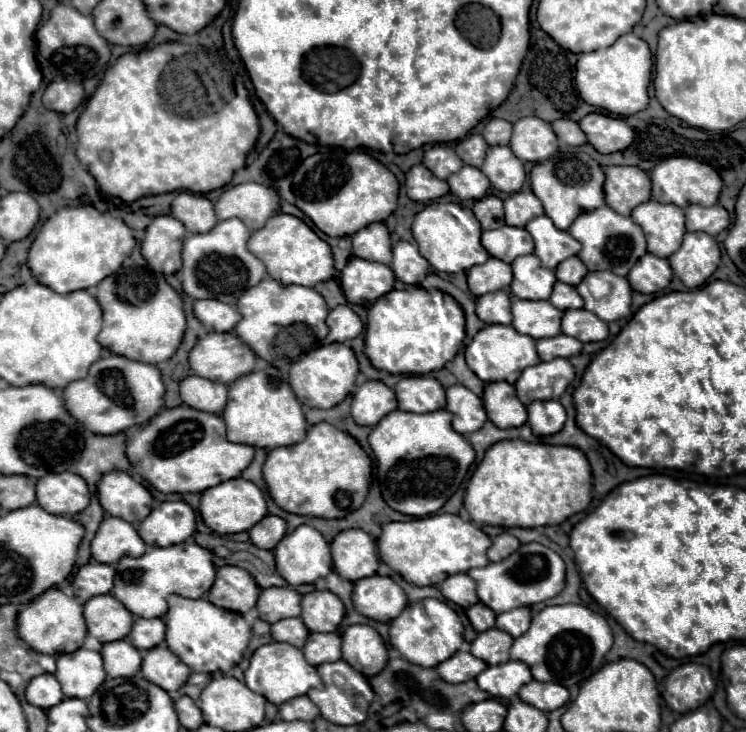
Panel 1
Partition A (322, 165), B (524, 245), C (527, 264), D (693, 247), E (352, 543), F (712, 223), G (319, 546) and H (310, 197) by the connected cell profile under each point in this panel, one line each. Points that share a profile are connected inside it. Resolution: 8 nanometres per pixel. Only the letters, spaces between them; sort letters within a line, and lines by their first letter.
A H
B
C
D
E
F
G

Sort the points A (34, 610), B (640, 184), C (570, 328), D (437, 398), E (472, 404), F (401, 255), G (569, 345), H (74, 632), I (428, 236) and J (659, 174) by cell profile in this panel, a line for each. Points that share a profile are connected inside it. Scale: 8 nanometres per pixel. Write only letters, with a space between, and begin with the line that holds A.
A H
B
C
D
E
F
G
I
J

